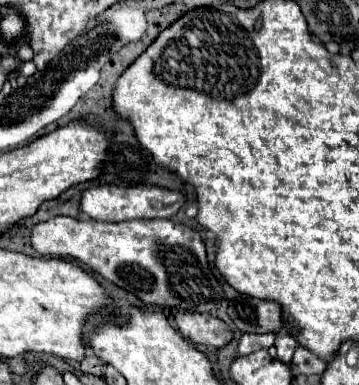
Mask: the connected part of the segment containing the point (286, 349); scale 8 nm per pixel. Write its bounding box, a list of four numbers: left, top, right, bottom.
[275,331,297,365]

